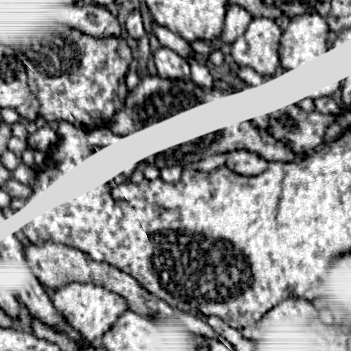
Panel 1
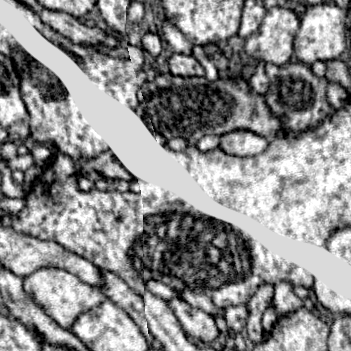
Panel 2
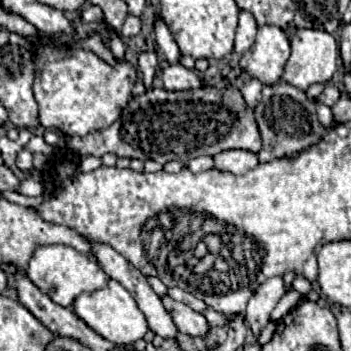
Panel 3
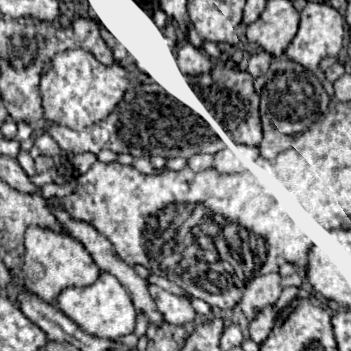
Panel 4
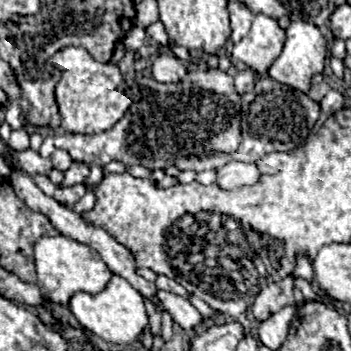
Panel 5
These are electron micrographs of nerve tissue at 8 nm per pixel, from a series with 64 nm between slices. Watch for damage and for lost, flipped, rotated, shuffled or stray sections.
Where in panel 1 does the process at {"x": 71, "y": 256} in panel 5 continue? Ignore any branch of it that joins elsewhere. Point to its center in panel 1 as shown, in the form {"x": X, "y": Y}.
{"x": 89, "y": 307}

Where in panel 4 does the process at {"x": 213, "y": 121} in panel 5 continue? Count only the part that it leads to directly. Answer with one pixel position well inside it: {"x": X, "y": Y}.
{"x": 156, "y": 120}

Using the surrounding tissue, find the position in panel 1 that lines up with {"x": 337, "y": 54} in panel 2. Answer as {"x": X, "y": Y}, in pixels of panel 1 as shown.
{"x": 332, "y": 91}

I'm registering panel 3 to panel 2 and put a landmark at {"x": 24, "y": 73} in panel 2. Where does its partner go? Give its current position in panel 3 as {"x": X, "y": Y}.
{"x": 29, "y": 57}

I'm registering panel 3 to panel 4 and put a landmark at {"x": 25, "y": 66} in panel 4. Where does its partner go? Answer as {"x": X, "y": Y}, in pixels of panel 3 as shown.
{"x": 24, "y": 73}

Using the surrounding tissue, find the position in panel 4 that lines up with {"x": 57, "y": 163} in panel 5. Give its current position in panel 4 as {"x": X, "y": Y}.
{"x": 46, "y": 152}

